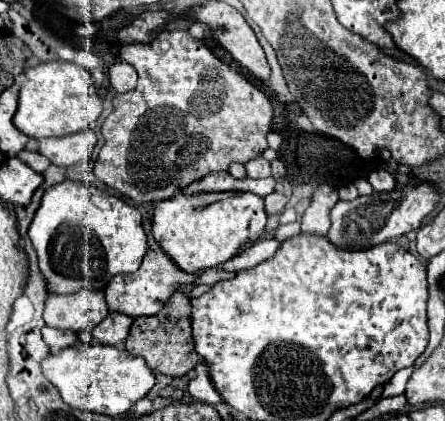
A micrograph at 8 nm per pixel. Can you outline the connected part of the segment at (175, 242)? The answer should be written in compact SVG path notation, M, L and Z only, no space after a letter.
M182 192L154 204L152 236L164 254L184 272L198 274L202 270L224 264L240 250L260 238L266 224L264 198L252 192L220 194L218 202L194 206L193 196Z

